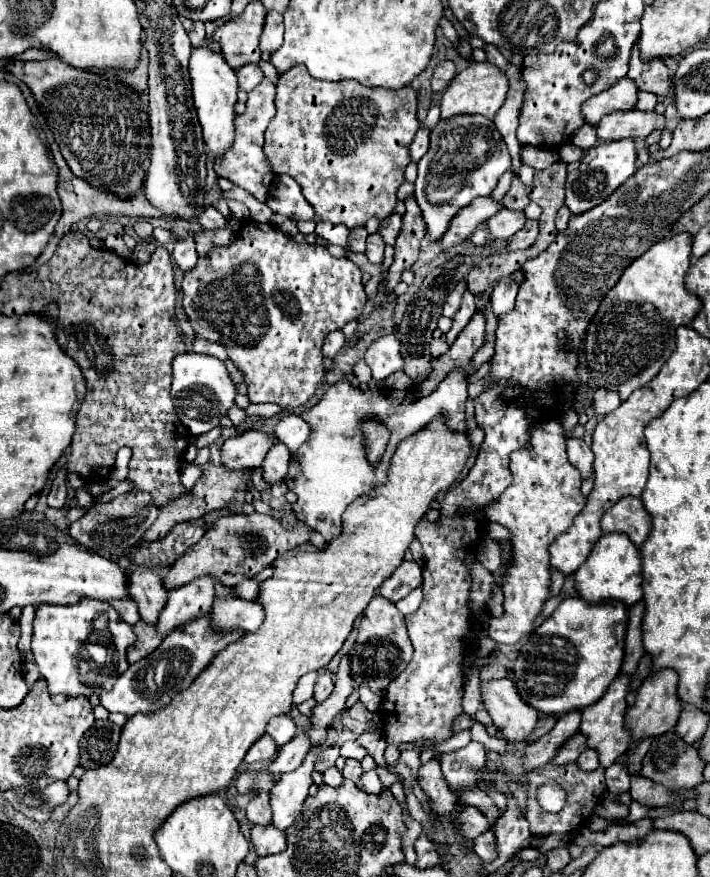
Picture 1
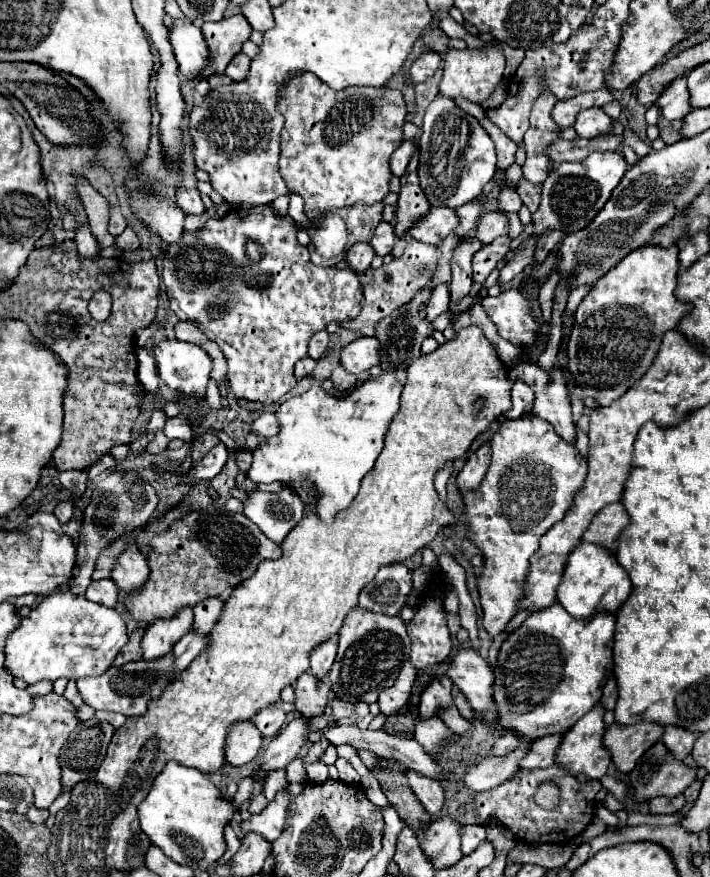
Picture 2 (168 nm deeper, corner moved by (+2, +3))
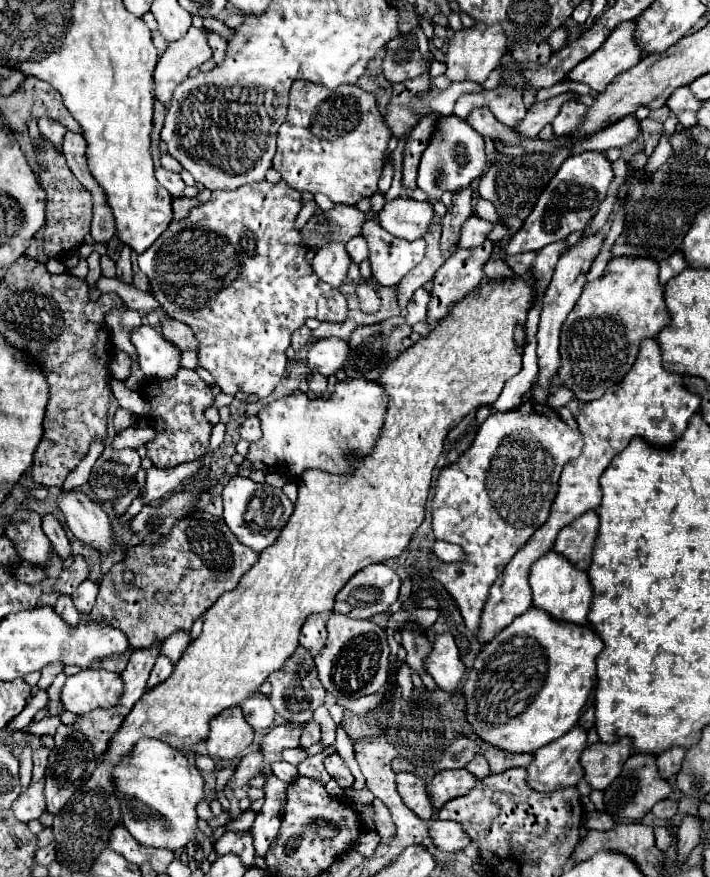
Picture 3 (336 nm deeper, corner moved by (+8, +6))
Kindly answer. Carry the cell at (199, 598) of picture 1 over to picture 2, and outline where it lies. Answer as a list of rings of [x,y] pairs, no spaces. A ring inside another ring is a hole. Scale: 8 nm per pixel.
[[[183,610],[183,614],[179,614],[179,618],[155,622],[155,626],[151,626],[151,630],[145,630],[145,636],[141,642],[143,660],[157,660],[157,658],[163,658],[165,654],[169,654],[173,650],[175,642],[189,632],[191,618],[193,618],[193,610]]]

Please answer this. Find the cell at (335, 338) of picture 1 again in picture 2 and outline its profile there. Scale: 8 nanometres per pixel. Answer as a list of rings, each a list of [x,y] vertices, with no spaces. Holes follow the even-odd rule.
[[[327,330],[315,332],[315,334],[311,336],[311,340],[309,340],[309,352],[307,352],[307,354],[309,354],[313,360],[319,360],[319,358],[323,356],[325,348],[327,348],[327,342],[329,342]]]

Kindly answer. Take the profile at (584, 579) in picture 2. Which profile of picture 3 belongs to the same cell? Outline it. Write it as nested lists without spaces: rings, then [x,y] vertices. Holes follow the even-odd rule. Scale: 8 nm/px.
[[[549,551],[533,565],[529,583],[533,589],[533,605],[535,607],[545,609],[547,613],[551,613],[555,619],[561,619],[561,621],[569,621],[575,625],[589,623],[587,615],[589,615],[591,599],[593,599],[593,585],[589,583],[587,571],[577,569],[571,561],[567,561],[557,551]]]

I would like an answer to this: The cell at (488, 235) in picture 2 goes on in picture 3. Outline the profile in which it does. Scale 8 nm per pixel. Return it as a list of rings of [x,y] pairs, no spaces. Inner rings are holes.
[[[471,215],[465,223],[463,223],[463,229],[461,229],[461,239],[459,239],[459,247],[467,249],[467,247],[477,247],[481,245],[487,235],[491,233],[493,229],[493,223],[487,221],[487,219],[481,219],[477,215]]]

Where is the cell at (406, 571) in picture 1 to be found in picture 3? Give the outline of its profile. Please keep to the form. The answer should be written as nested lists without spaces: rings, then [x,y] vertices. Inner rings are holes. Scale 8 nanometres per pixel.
[[[385,563],[369,565],[355,573],[337,593],[335,611],[351,619],[371,619],[383,613],[399,597],[401,579]]]

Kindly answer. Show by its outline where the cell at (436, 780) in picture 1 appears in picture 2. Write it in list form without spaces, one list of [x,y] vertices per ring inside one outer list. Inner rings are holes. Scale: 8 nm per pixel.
[[[407,770],[407,778],[409,778],[409,786],[411,786],[413,794],[419,798],[423,808],[429,814],[439,814],[443,808],[443,802],[445,802],[441,784],[435,782],[433,778],[423,776],[421,772],[415,772],[415,770]]]

